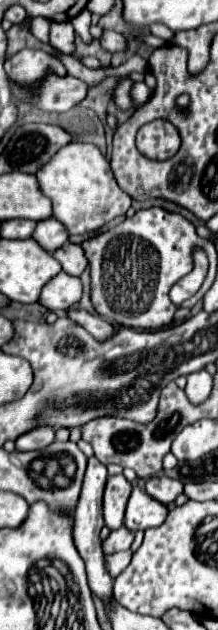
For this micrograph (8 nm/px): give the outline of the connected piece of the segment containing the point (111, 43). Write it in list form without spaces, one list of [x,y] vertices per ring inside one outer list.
[[[105,30],[105,34],[101,36],[99,42],[101,42],[101,46],[103,46],[105,50],[109,50],[109,52],[121,52],[121,50],[125,50],[127,44],[129,44],[123,34],[113,32],[113,30]]]

